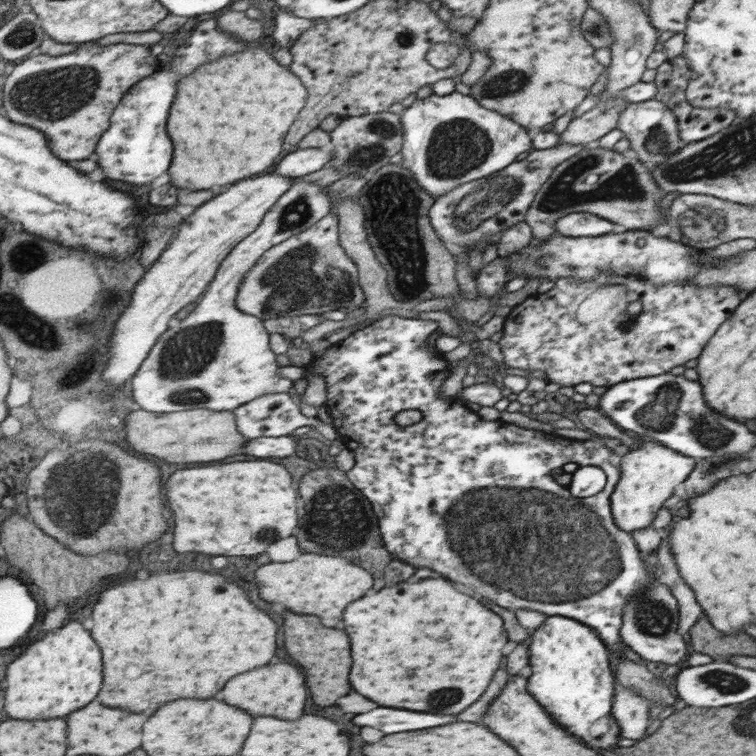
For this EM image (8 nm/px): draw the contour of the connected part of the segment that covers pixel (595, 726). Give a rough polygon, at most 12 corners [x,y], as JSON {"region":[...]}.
{"region":[[547,616],[527,691],[586,746],[616,752],[615,675],[598,633]]}

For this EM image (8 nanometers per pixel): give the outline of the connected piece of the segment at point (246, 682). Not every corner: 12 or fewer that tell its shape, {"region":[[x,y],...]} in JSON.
{"region":[[270,662],[230,680],[220,700],[253,718],[296,720],[306,706],[296,666]]}

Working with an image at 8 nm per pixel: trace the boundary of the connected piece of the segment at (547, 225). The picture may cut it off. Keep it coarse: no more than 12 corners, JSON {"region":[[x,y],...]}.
{"region":[[584,147],[525,214],[536,240],[570,213],[664,224],[666,192],[636,156]]}

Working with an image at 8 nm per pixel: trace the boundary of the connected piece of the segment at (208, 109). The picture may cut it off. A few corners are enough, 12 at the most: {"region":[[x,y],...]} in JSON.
{"region":[[266,50],[202,64],[170,108],[172,184],[276,164],[307,88]]}

